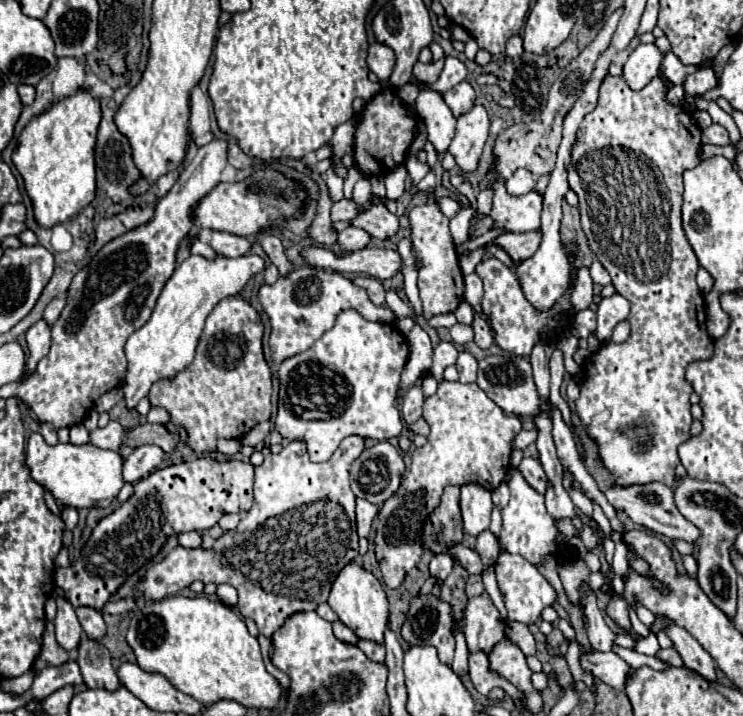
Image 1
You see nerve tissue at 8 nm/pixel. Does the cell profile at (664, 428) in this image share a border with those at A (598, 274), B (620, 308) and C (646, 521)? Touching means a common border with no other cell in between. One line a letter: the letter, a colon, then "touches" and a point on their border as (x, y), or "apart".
A: touches (605, 270)
B: touches (627, 300)
C: touches (644, 483)

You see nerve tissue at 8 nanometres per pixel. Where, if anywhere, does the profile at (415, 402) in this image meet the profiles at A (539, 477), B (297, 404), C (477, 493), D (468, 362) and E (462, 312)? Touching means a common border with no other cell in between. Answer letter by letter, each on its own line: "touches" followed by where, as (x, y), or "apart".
A: apart
B: touches (401, 417)
C: apart
D: apart
E: apart

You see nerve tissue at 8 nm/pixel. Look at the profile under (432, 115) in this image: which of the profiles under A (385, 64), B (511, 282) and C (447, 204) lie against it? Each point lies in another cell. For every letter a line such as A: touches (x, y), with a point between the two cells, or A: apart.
A: apart
B: apart
C: apart

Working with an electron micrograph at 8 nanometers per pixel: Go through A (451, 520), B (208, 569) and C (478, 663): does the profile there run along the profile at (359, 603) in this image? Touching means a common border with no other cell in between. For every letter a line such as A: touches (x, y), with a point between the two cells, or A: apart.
A: apart
B: touches (337, 576)
C: apart

